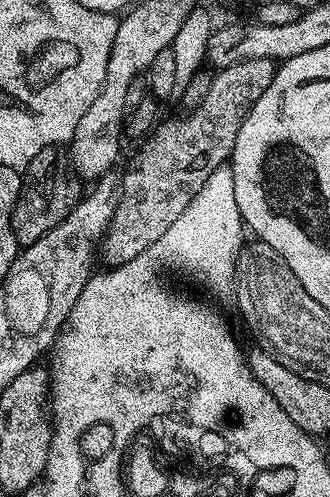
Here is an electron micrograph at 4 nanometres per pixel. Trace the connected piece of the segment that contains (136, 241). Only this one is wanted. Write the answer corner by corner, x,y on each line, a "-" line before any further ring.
247,59
241,63
232,63
228,67
221,67
215,72
212,84
207,84
207,93
202,105
198,109
187,112
182,118
165,118
157,124
146,141
139,144
140,152
132,163
132,168
122,175
122,194
118,205
114,209
114,217
106,229
102,240
102,259
109,268
126,265
126,261
134,261
147,247
154,245
174,221
178,221
182,209
194,201
198,189
206,185
206,177
214,173
214,169
225,166
232,158
234,141
238,137
238,129
242,129
242,121
250,113
250,109
270,89
270,81
274,81
277,64
270,59

